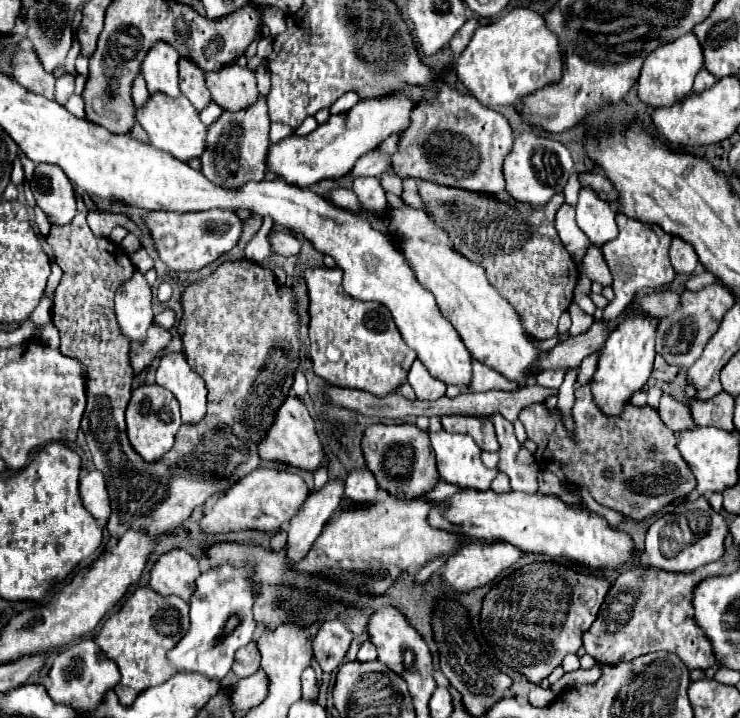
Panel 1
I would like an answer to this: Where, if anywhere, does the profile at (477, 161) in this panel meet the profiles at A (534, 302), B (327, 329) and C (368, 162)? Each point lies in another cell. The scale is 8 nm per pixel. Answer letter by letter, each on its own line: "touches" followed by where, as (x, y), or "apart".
A: touches (456, 187)
B: apart
C: touches (391, 162)

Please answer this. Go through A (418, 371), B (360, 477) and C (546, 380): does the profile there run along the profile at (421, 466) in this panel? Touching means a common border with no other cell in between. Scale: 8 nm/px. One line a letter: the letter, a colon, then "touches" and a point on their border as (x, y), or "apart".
A: apart
B: touches (374, 476)
C: apart

